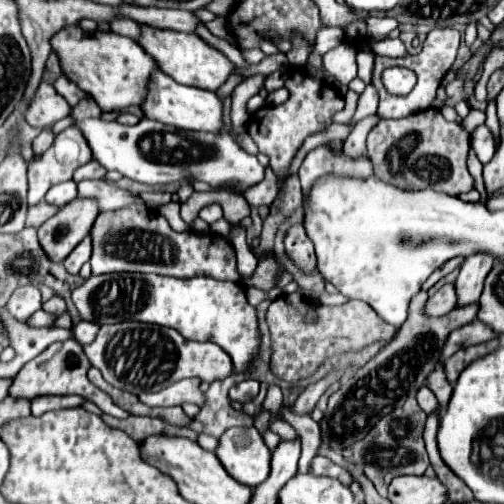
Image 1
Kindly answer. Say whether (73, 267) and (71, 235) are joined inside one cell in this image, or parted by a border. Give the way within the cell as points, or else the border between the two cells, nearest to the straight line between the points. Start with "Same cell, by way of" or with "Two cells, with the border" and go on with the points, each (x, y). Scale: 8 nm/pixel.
Two cells, with the border (62, 263), (69, 256), (69, 253), (87, 235), (90, 235)

